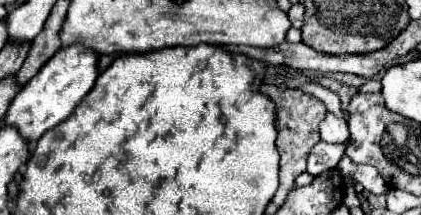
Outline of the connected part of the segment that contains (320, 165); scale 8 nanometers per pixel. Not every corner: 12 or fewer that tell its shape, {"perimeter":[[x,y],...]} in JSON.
{"perimeter":[[320,141],[308,155],[308,173],[334,169],[346,155],[346,142]]}

